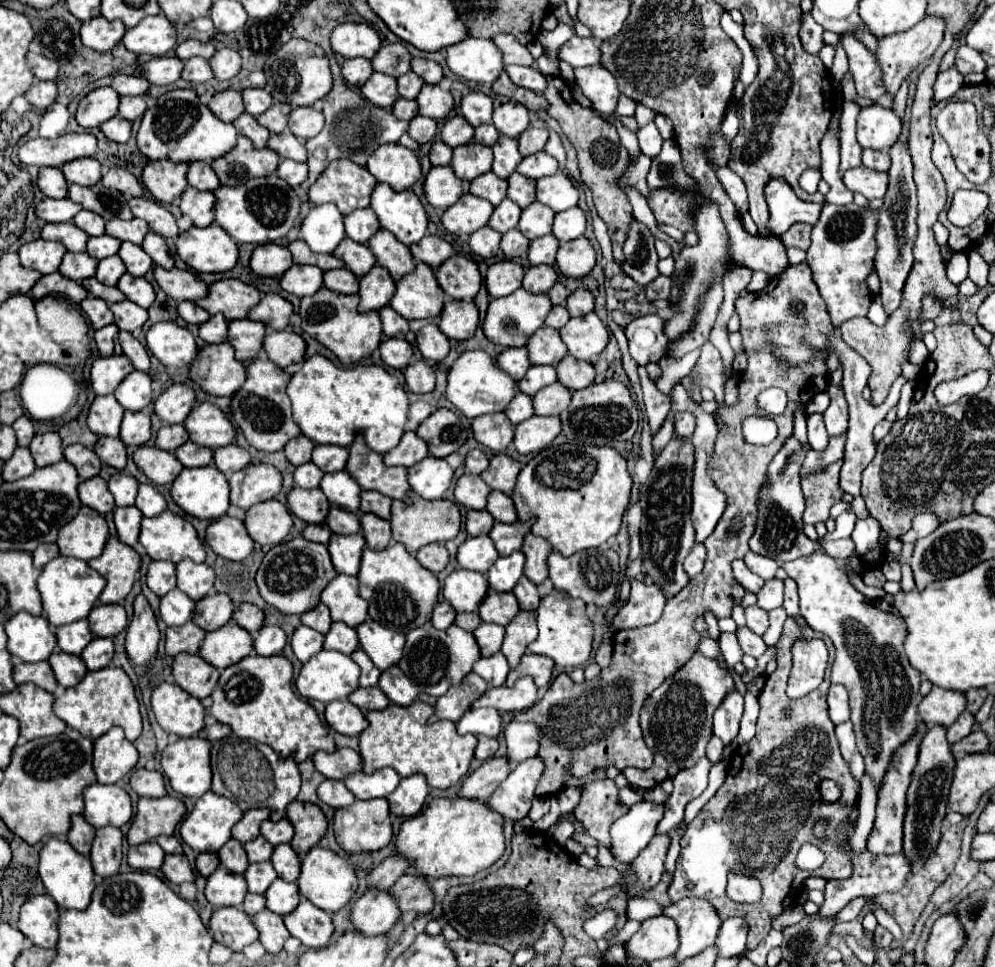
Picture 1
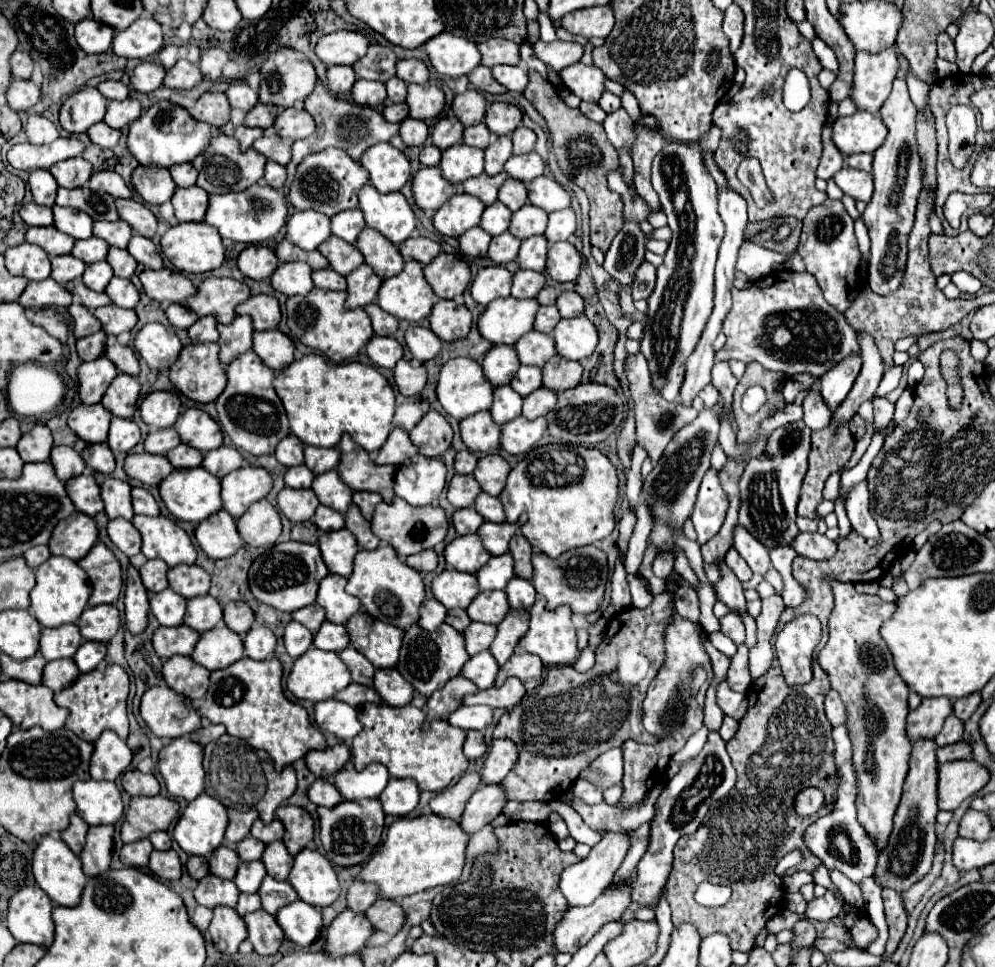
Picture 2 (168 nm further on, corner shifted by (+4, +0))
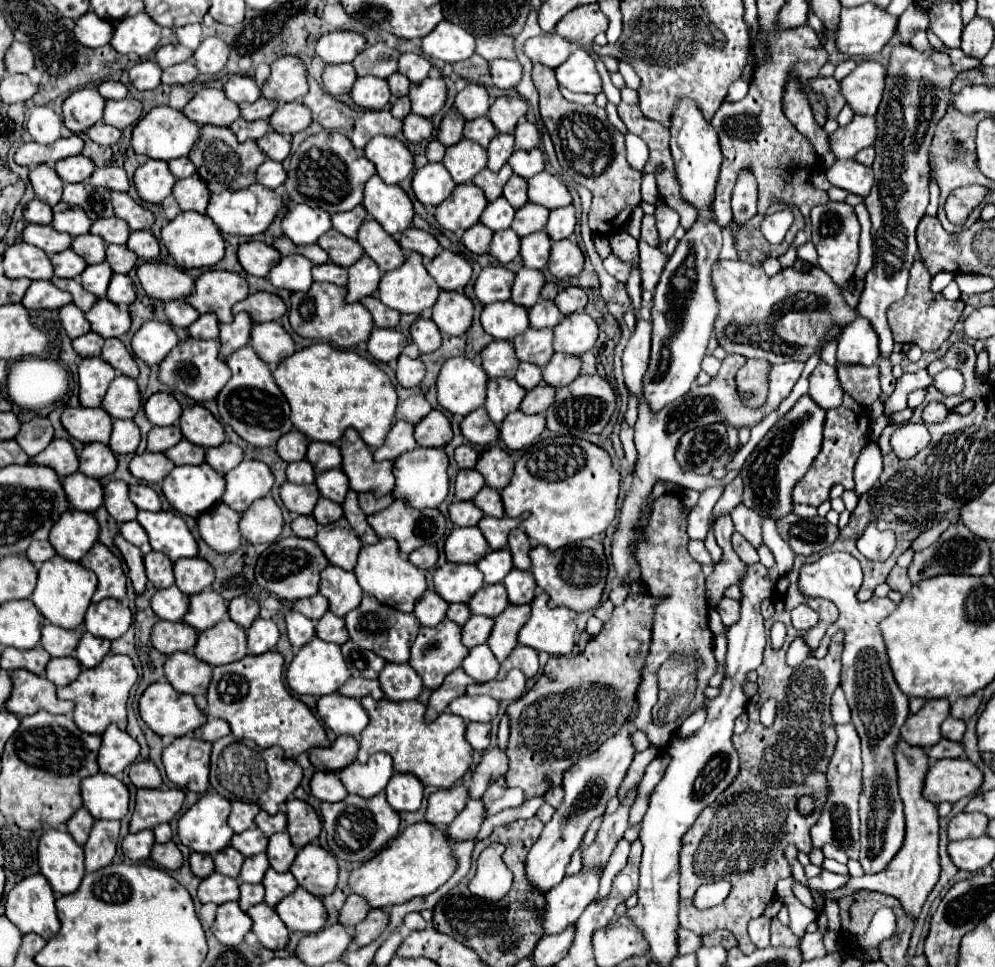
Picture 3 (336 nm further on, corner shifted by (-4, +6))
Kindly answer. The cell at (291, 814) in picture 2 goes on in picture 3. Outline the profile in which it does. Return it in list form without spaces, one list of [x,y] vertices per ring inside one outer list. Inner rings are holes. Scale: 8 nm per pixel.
[[[291,800],[287,802],[287,832],[289,832],[289,816],[291,816],[291,842],[295,848],[303,848],[311,840],[315,840],[321,832],[321,820],[313,806]]]

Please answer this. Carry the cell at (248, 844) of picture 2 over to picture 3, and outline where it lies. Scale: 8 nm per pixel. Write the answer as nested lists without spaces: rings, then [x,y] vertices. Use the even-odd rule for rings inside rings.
[[[249,828],[231,838],[231,846],[237,848],[243,856],[255,856],[267,850],[267,838],[259,832],[259,828]]]

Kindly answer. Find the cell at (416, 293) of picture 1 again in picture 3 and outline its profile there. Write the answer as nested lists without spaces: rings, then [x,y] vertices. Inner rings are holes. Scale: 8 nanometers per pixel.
[[[411,252],[399,270],[385,272],[379,282],[379,300],[401,314],[421,314],[425,308],[433,308],[437,296],[439,288],[435,280],[429,276],[423,264],[423,256],[417,256],[417,252]]]

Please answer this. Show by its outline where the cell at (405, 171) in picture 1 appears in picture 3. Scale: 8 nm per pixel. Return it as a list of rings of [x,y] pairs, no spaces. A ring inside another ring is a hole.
[[[377,136],[365,146],[365,156],[375,164],[385,184],[399,184],[413,174],[413,154],[391,136]]]

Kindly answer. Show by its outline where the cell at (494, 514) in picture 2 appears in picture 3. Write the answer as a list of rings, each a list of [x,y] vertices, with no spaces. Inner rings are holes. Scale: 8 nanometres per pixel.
[[[485,486],[481,492],[473,498],[473,502],[487,514],[487,516],[505,516],[505,508],[501,502],[501,496],[497,490]]]

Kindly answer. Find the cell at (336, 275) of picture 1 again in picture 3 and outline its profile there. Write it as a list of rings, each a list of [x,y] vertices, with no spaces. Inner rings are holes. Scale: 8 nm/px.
[[[333,262],[313,266],[313,280],[315,282],[331,282],[337,286],[347,286],[347,270]]]

